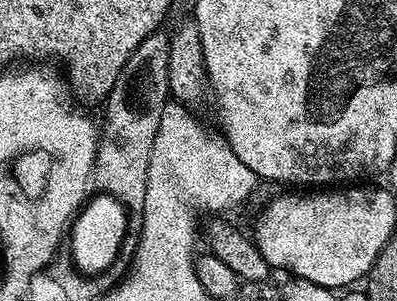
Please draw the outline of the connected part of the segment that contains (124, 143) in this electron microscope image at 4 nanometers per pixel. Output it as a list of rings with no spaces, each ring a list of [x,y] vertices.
[[[159,31],[148,35],[148,39],[144,39],[144,43],[140,43],[140,47],[136,47],[136,51],[132,51],[132,55],[128,59],[128,63],[124,63],[124,67],[120,71],[120,75],[116,79],[116,83],[112,87],[112,91],[106,96],[104,108],[106,108],[106,122],[101,122],[100,136],[98,139],[98,150],[96,151],[96,159],[94,160],[94,172],[92,174],[93,184],[98,184],[98,189],[103,194],[110,194],[115,197],[122,205],[130,211],[141,211],[144,207],[145,183],[148,178],[149,157],[152,155],[153,141],[156,139],[156,127],[160,127],[160,115],[164,111],[167,101],[171,100],[170,96],[170,80],[168,79],[168,47],[170,46],[170,33]]]

